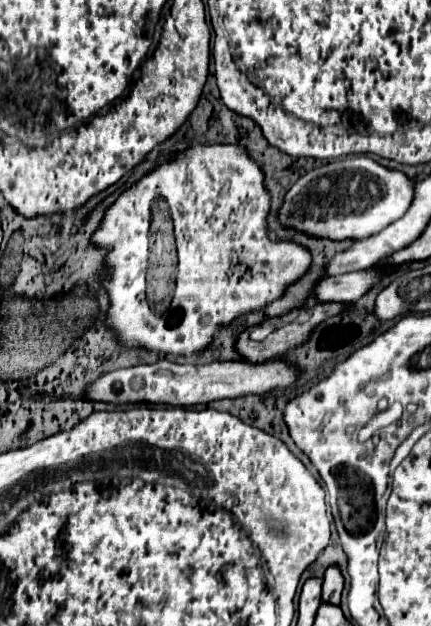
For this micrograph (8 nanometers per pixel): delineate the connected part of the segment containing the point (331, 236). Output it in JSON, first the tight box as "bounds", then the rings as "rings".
{"bounds":[278,156,414,240],"rings":[[[348,156],[312,168],[298,178],[286,192],[278,208],[278,222],[284,228],[304,232],[312,238],[328,240],[360,240],[390,222],[398,220],[412,202],[414,182],[398,170],[388,170],[366,156]]]}

